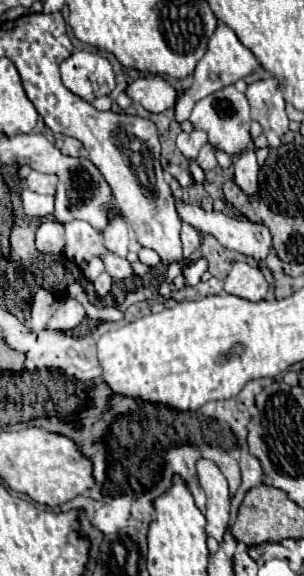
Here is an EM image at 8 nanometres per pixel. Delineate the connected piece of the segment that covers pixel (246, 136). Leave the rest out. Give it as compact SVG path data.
M230 85L230 87L224 87L220 89L218 93L214 95L208 95L206 99L200 99L194 109L192 109L192 115L190 115L190 123L196 127L196 129L202 129L208 133L208 143L226 151L228 155L236 155L240 151L244 151L250 143L250 107L248 107L248 99L246 95Z

